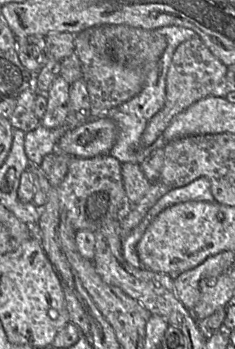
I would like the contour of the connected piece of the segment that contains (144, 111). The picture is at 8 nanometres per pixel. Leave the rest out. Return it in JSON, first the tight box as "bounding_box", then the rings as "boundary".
{"bounding_box":[106,25,199,165],"boundary":[[[177,25],[162,26],[156,30],[166,37],[167,46],[153,69],[147,75],[143,89],[129,101],[109,110],[106,116],[115,122],[118,128],[117,140],[108,155],[116,159],[120,165],[123,163],[140,164],[152,152],[152,145],[144,148],[141,143],[141,136],[149,121],[165,104],[166,76],[173,53],[182,42],[199,37],[193,30]]]}

